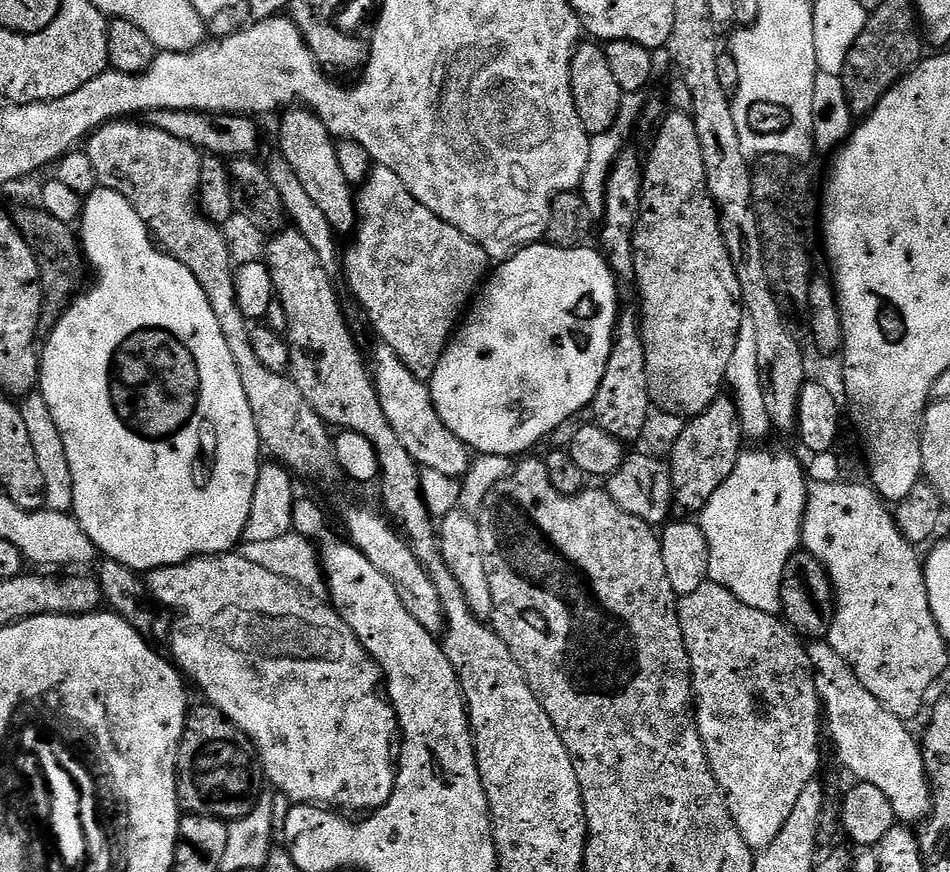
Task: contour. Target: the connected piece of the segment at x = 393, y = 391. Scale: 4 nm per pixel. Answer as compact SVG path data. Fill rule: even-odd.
M381 343L379 347L376 352L376 368L374 364L376 393L399 442L420 467L436 470L452 478L463 477L470 467L469 451L452 431L446 429L446 424L438 417L429 385L397 358L391 346Z

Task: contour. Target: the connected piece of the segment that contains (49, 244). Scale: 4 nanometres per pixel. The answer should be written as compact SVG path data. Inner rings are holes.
M39 206L33 208L20 208L14 212L14 219L20 233L28 240L28 245L32 247L32 252L36 256L36 261L40 267L40 284L44 287L44 315L42 317L45 325L51 326L64 315L69 304L76 299L78 293L85 287L84 268L86 272L86 261L84 258L84 249L74 231L73 225L58 222L50 213L45 212Z

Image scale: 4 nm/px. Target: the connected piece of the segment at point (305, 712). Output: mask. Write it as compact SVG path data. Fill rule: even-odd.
M239 554L198 556L195 560L188 560L184 564L156 568L146 576L146 588L150 596L172 611L171 659L191 683L193 680L204 691L203 699L217 708L247 737L256 750L263 779L265 781L268 779L282 795L289 796L296 804L335 806L340 810L353 808L354 811L360 812L359 814L368 814L381 808L388 801L396 784L397 765L394 763L394 741L398 736L396 711L382 691L382 673L379 664L369 656L360 639L350 630L350 626L346 626L346 622L335 610L308 612L307 606L304 605L304 596L296 587L293 581L278 578L278 574L270 574L270 570L257 566L254 562L246 562L246 558L242 558Z

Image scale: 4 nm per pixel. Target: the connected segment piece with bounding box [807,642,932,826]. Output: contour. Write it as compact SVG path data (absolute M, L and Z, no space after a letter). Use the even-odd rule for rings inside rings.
M812 642L807 645L808 657L812 663L812 669L816 671L816 689L820 695L822 705L822 720L826 725L826 732L832 735L832 744L844 763L848 772L856 775L855 779L862 784L873 784L890 798L890 804L894 810L897 821L904 826L916 826L928 819L932 811L932 790L928 778L928 771L924 768L924 754L921 745L912 737L909 725L896 716L883 702L874 698L866 686L856 676L852 669L826 642Z

